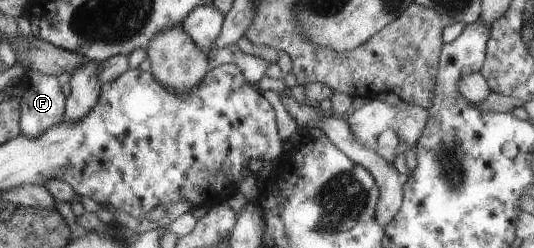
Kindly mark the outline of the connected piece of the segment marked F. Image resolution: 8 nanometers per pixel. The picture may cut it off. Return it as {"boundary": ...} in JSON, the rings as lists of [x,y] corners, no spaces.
{"boundary":[[[31,70],[26,72],[29,87],[18,99],[20,134],[28,138],[41,135],[43,131],[63,119],[66,97],[61,92],[57,76]]]}

